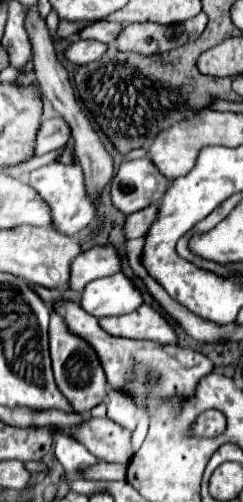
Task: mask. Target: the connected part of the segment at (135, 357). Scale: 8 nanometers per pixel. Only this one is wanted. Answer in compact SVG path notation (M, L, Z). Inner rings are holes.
M76 303L54 305L54 309L66 319L66 325L72 333L78 333L96 349L96 353L102 361L102 367L106 371L108 385L116 387L116 389L126 389L134 397L146 395L148 409L154 409L166 397L174 397L174 395L190 397L194 393L198 381L214 369L214 365L208 357L204 357L202 353L196 353L192 349L182 349L178 345L160 345L156 341L130 341L130 339L110 337L98 325L98 319L90 317Z

